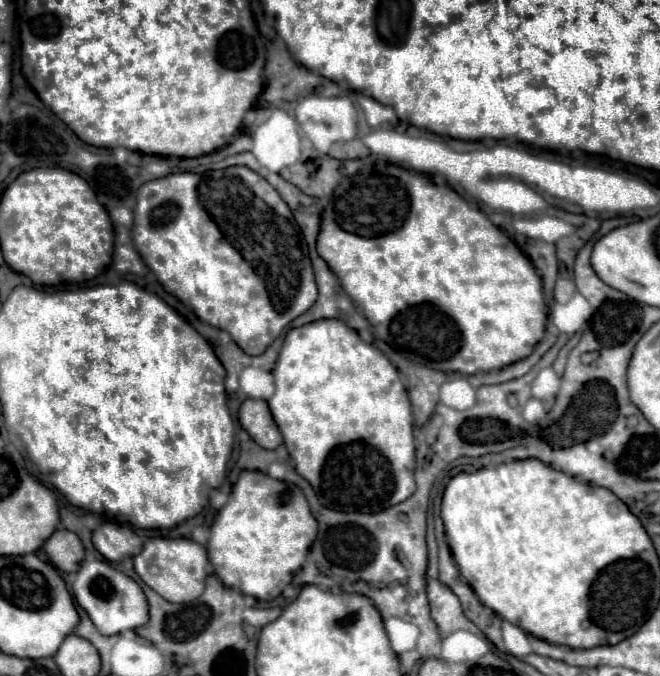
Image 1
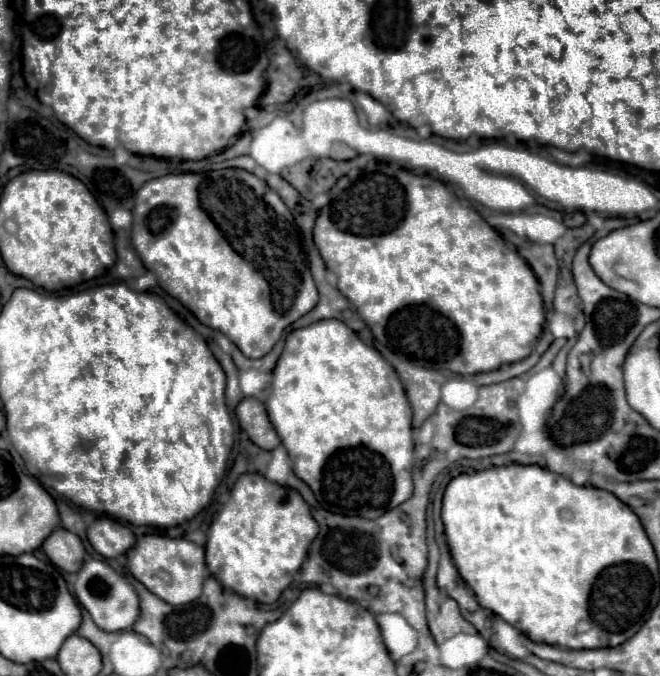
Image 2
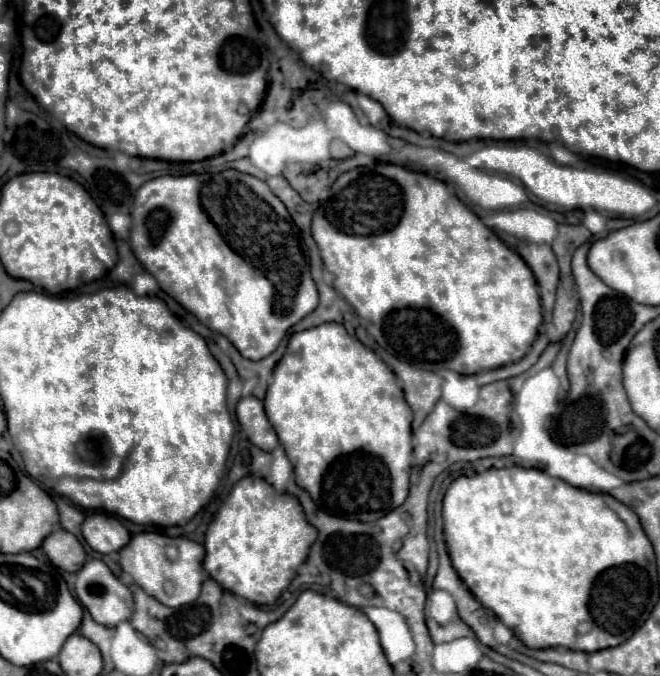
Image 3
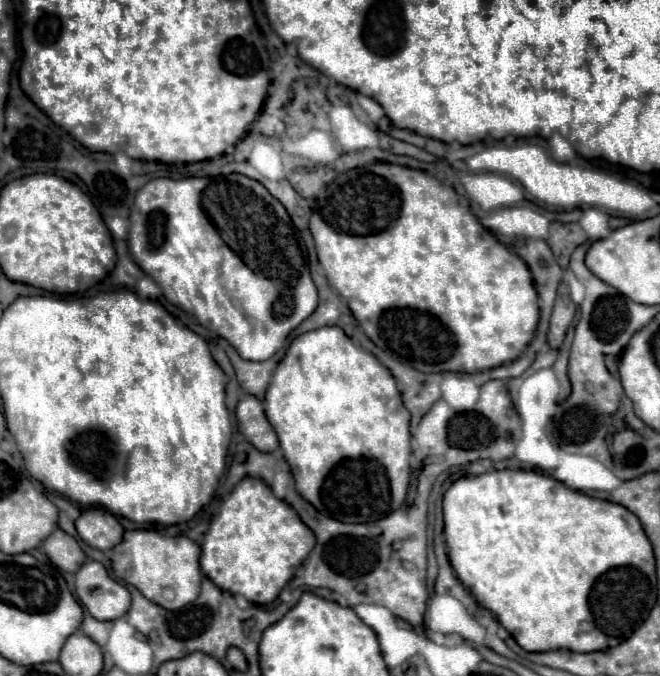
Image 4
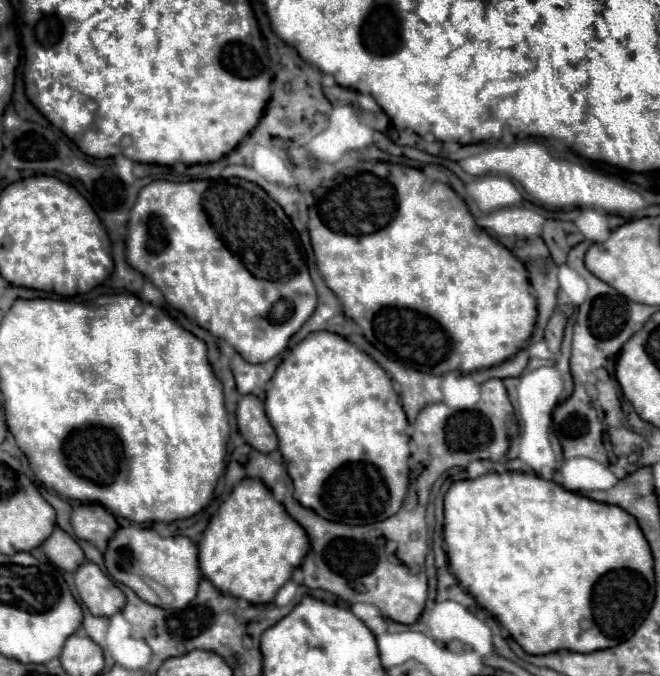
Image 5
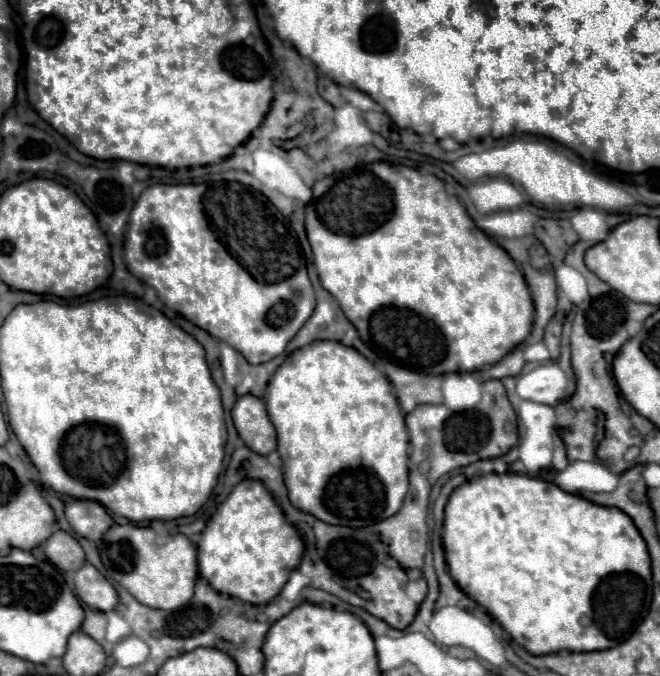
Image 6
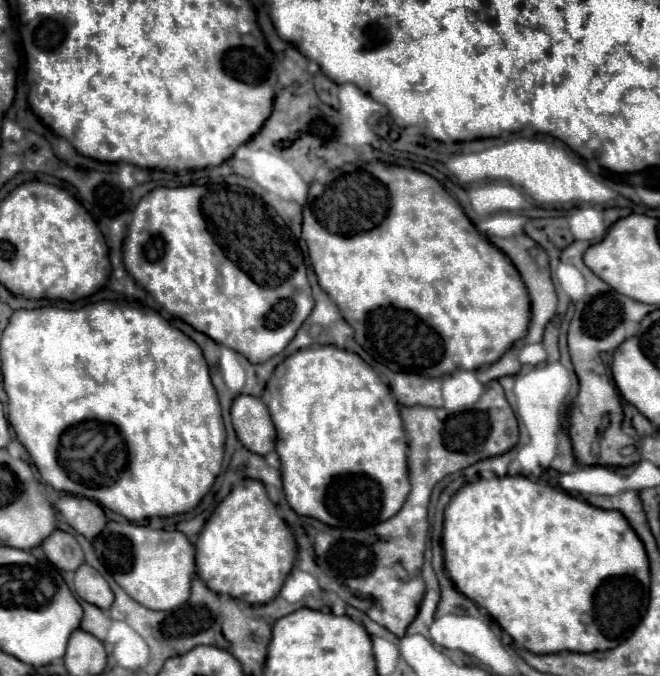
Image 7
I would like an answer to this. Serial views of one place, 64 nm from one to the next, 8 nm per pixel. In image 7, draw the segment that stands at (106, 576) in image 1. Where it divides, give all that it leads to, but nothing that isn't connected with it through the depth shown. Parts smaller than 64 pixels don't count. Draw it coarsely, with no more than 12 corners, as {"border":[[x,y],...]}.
{"border":[[88,564],[76,570],[74,588],[102,610],[114,602],[108,582]]}

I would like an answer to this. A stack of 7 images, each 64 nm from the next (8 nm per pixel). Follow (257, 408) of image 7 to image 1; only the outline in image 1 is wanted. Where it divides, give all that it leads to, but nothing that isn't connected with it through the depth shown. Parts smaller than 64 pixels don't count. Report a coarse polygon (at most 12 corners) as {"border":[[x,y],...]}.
{"border":[[248,398],[240,406],[242,428],[268,450],[282,434],[266,400]]}

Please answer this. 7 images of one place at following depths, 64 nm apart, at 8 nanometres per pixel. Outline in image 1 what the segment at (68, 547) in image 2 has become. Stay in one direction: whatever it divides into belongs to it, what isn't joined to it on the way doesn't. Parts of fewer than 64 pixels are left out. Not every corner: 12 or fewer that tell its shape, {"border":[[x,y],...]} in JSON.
{"border":[[66,528],[46,540],[50,562],[78,572],[84,560],[80,538]]}

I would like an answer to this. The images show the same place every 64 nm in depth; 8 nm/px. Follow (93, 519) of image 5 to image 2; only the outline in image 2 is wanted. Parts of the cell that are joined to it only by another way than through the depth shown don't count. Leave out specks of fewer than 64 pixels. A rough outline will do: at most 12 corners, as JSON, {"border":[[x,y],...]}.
{"border":[[112,518],[96,520],[88,540],[104,558],[136,546],[132,530]]}

